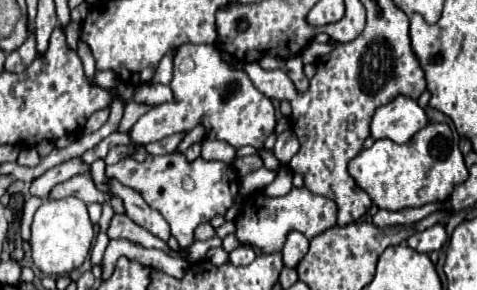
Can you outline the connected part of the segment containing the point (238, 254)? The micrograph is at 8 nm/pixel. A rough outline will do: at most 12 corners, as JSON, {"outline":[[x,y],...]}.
{"outline":[[250,245],[230,253],[232,265],[250,265],[256,255]]}

